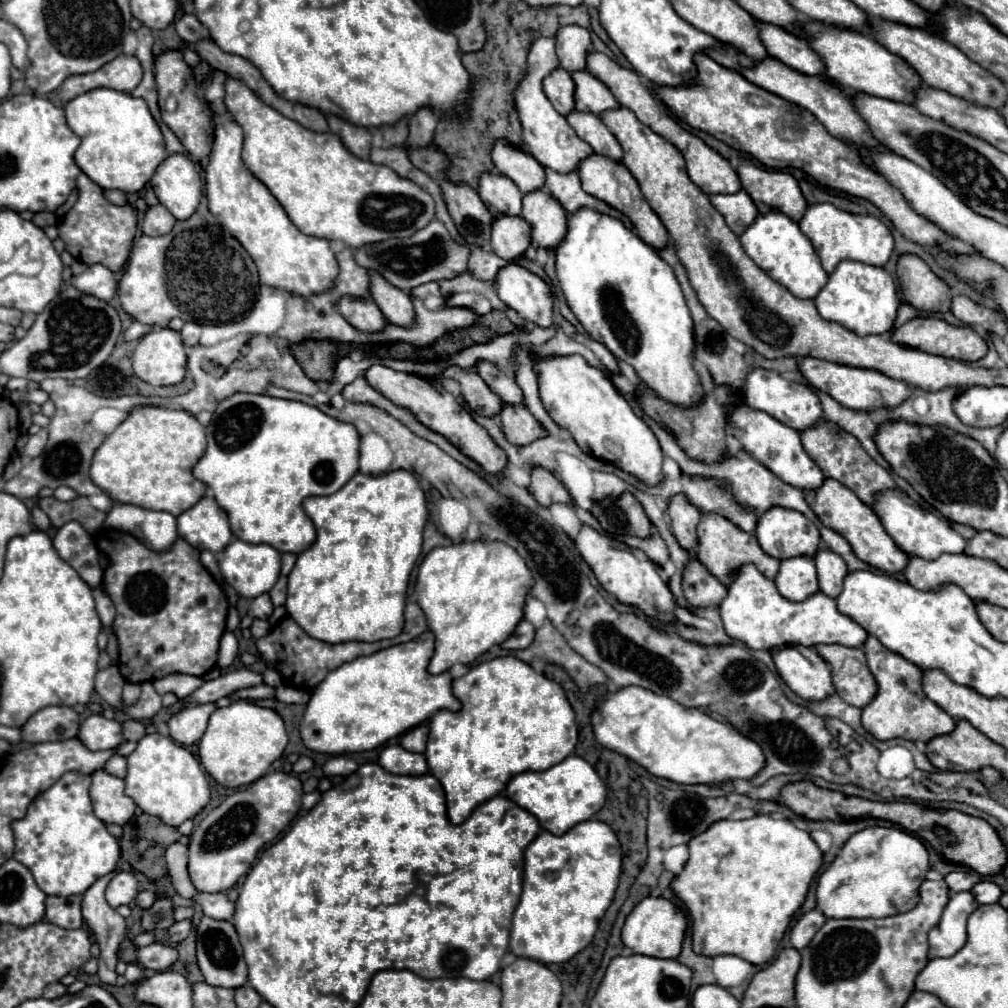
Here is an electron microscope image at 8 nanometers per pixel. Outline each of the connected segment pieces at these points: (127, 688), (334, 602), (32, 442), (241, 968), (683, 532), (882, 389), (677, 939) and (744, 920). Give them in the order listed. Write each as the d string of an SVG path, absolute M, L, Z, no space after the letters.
M126 683L122 689L122 703L126 707L130 707L138 701L138 697L140 697L140 685L138 683Z
M410 471L384 475L356 473L340 491L326 497L306 497L304 509L316 525L316 541L298 555L288 575L288 615L314 639L326 643L382 641L402 633L410 573L422 551L422 533L428 521L426 495Z
M40 429L36 435L30 435L28 443L22 449L22 455L26 455L26 457L38 457L44 451L46 441L48 441L48 433L44 429Z
M202 917L200 925L198 925L196 949L198 949L198 953L196 953L198 955L198 967L200 967L208 985L238 989L248 981L246 963L244 963L244 957L242 957L242 947L238 943L238 933L236 933L232 923Z
M674 495L668 503L668 515L672 521L674 537L686 551L694 551L698 545L696 527L702 519L702 513L686 499L686 495Z
M816 357L800 359L798 361L798 369L806 377L810 387L828 393L830 397L834 397L844 407L858 409L858 411L894 407L894 405L900 405L910 395L910 389L908 389L908 385L904 381L896 381L896 379L892 379L892 377L880 373L880 371L874 371L874 369L838 365L838 363L816 359Z
M646 897L628 915L624 929L622 929L622 943L640 955L676 959L682 949L686 927L688 927L686 915L682 913L682 909L678 905L674 905L672 901L668 901L664 897Z
M754 815L752 819L742 821L716 821L702 835L696 835L688 847L690 859L676 881L672 881L672 889L686 903L692 915L694 951L710 957L728 953L754 965L770 963L794 913L806 899L814 875L822 867L822 851L812 841L810 833L798 829L788 819Z

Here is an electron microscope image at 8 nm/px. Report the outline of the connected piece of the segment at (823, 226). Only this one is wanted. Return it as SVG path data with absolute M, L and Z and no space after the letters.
M814 203L806 209L804 217L800 219L802 233L812 241L822 267L826 273L834 271L834 267L844 261L862 261L868 265L884 265L894 249L894 239L890 229L874 215L854 215L834 207L832 203Z

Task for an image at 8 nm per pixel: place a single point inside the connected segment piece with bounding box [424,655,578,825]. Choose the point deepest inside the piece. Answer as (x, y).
(513, 719)

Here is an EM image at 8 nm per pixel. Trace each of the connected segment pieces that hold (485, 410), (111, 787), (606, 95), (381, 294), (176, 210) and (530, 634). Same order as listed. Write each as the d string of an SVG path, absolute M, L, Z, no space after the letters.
M450 365L442 371L442 377L460 383L462 397L472 411L476 411L484 417L496 417L500 413L502 399L498 399L498 395L494 391L490 391L490 387L484 383L484 379L478 373L464 371L460 367Z
M98 769L90 775L90 799L92 809L104 823L124 825L136 811L136 803L124 793L124 781Z
M586 69L574 71L572 79L576 85L574 105L578 111L590 111L590 113L598 115L604 109L616 109L618 107L618 101L614 99L610 89L600 79L590 75Z
M376 271L374 275L370 275L370 297L380 307L386 321L400 327L414 325L414 307L410 295L406 295L392 283L386 283L386 279L382 279L382 275L378 275Z
M168 155L156 167L150 185L158 201L176 219L188 219L198 209L202 197L202 181L194 163L186 155Z
M522 621L516 631L502 643L504 649L526 649L534 641L534 625L530 621Z

